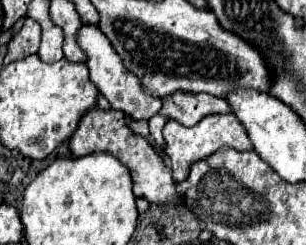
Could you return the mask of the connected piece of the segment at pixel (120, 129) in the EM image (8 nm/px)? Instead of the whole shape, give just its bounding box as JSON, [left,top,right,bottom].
[69,109,183,203]

